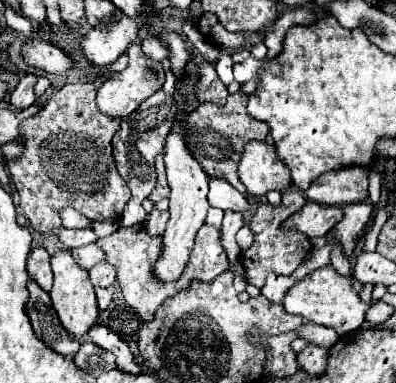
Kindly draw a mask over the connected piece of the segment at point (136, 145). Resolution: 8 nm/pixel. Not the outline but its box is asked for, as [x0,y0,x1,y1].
[113,90,179,226]

